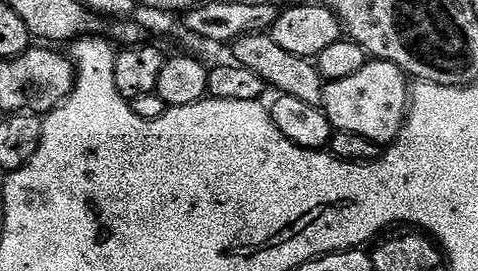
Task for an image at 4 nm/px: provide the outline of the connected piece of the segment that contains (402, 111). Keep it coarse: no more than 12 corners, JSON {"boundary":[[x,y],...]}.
{"boundary":[[377,59],[323,88],[335,131],[390,145],[407,122],[401,68]]}

